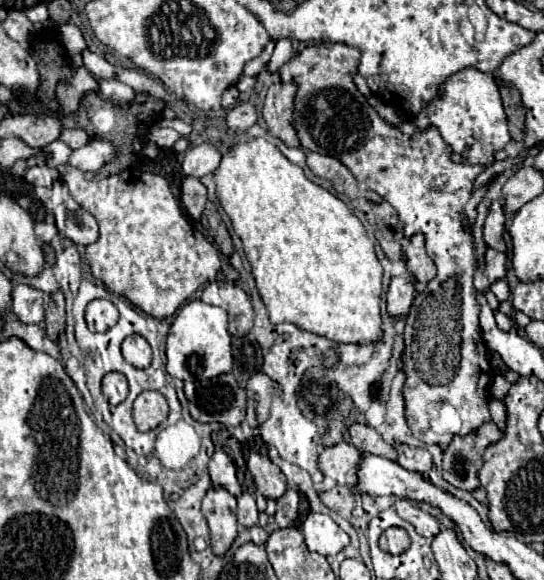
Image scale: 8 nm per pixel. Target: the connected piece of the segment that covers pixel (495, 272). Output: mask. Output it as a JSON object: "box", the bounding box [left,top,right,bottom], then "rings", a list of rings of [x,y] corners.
{"box":[485,248,507,284],"rings":[[[487,248],[487,254],[485,254],[485,276],[487,280],[493,284],[497,280],[505,280],[507,278],[507,256],[493,250],[493,248]]]}

